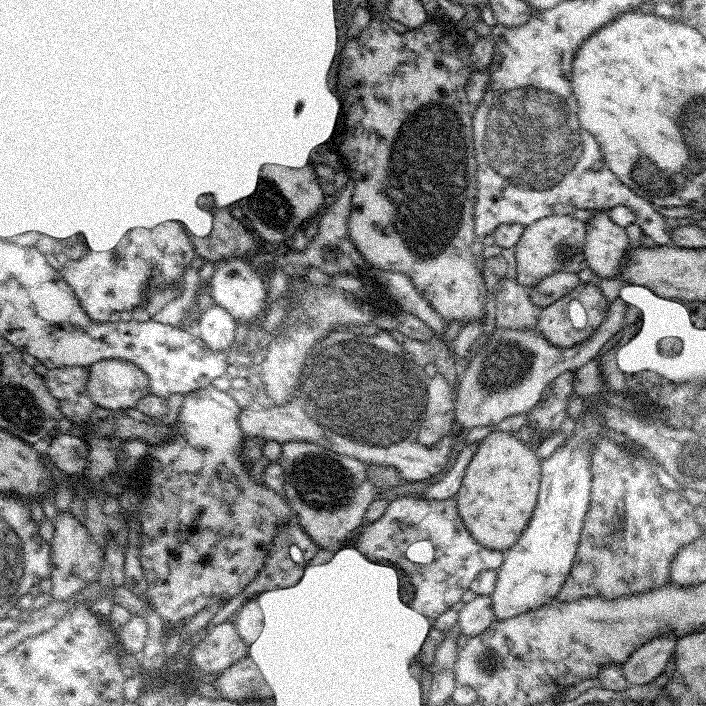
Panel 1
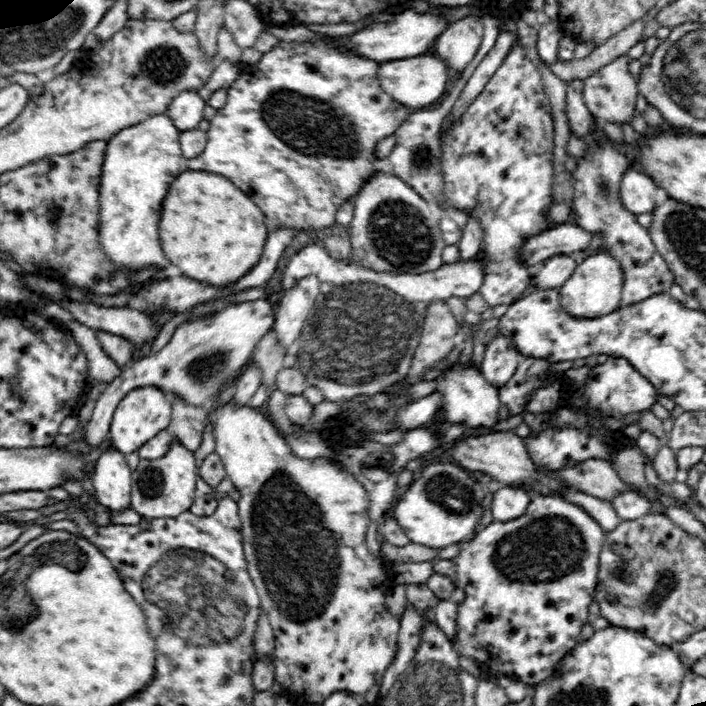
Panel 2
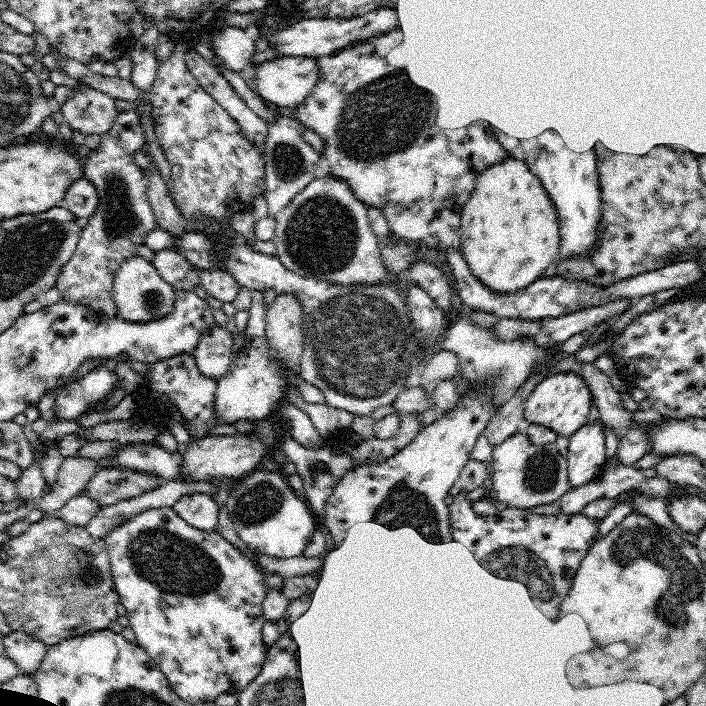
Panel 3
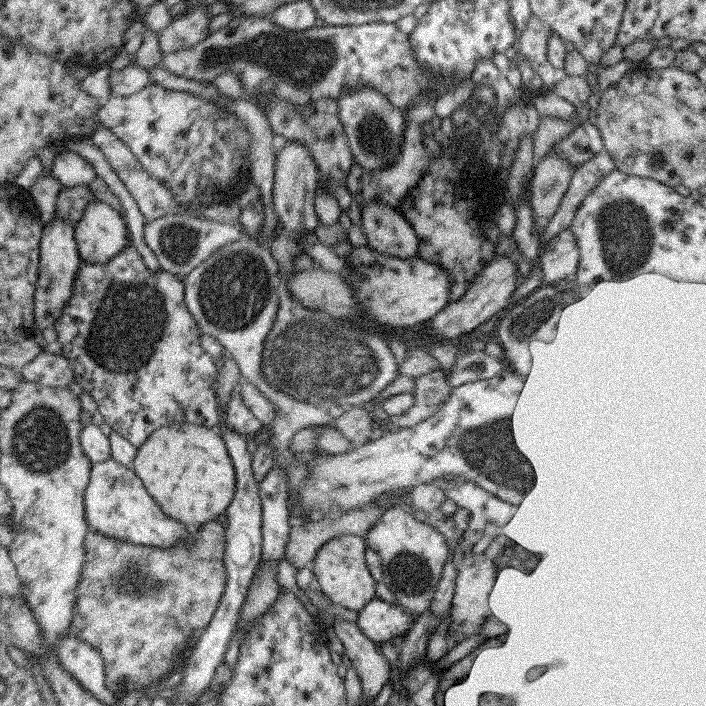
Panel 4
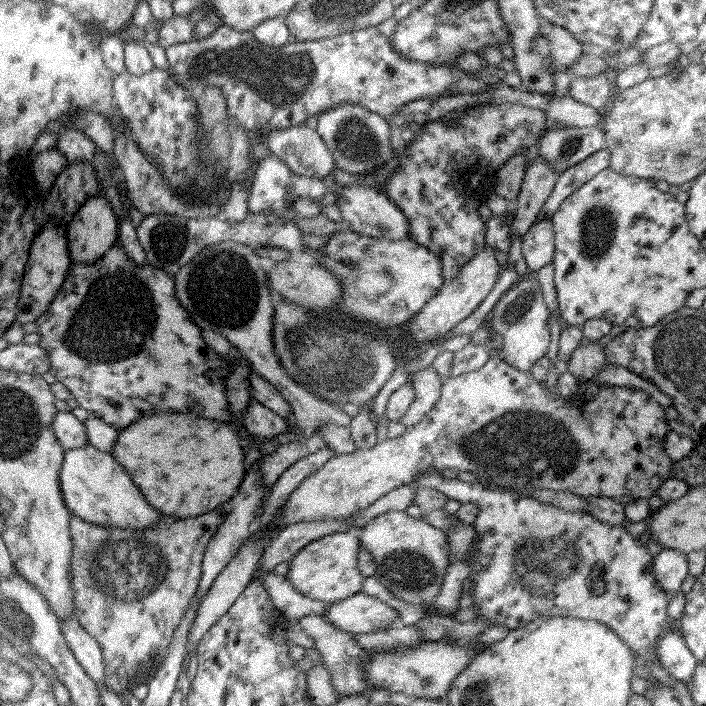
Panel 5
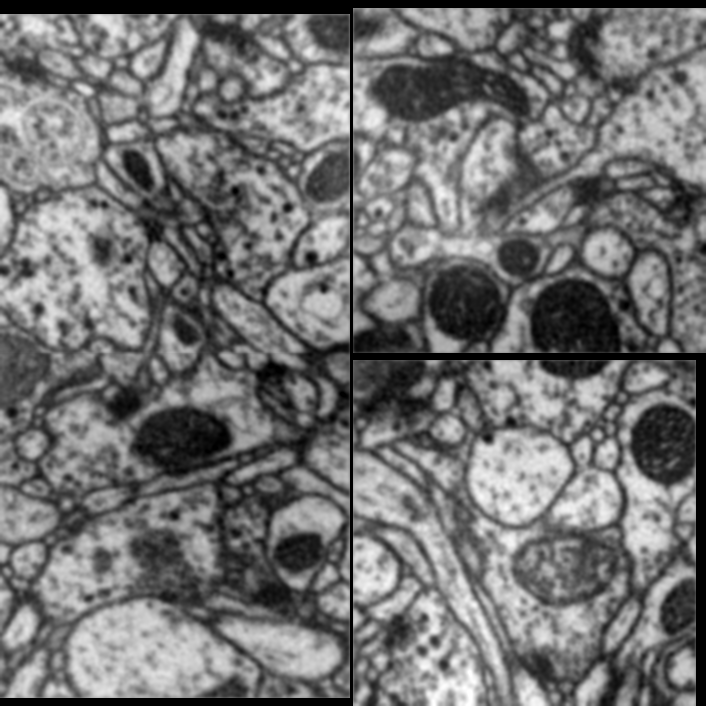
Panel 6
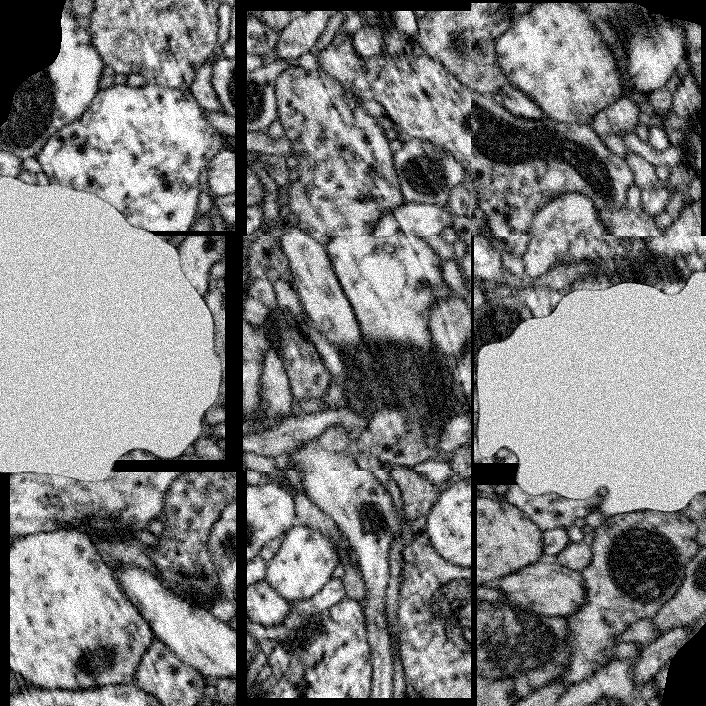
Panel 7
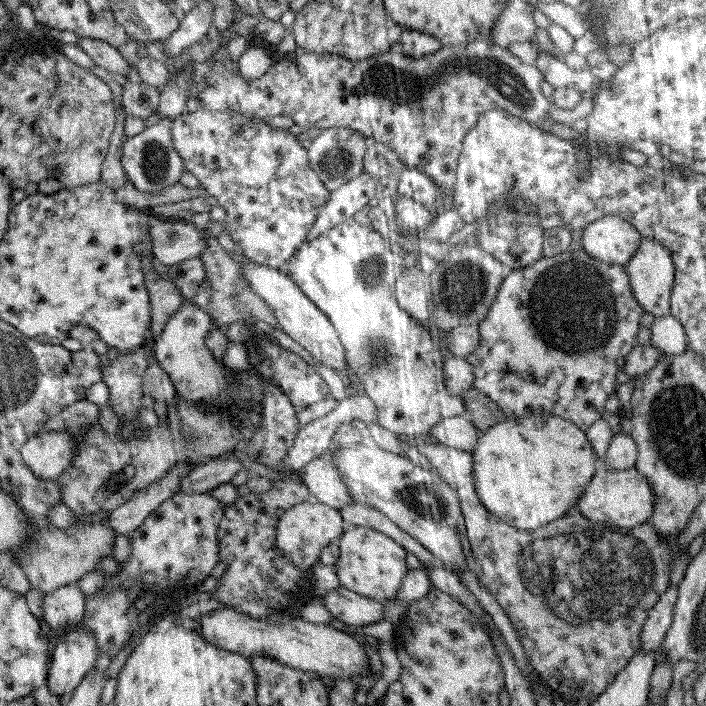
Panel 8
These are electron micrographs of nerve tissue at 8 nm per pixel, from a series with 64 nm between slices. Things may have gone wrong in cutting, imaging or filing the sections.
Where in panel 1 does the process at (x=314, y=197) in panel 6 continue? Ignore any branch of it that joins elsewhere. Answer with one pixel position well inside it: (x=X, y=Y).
(x=118, y=383)

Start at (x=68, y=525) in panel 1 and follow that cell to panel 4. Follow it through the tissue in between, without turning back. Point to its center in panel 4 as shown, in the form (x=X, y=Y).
(x=184, y=32)

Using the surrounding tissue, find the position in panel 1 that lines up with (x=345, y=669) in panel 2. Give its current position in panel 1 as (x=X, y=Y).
(x=399, y=54)

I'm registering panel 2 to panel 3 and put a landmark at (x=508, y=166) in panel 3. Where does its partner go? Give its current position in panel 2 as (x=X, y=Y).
(x=197, y=172)

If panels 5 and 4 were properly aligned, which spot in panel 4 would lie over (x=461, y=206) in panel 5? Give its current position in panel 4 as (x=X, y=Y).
(x=468, y=222)

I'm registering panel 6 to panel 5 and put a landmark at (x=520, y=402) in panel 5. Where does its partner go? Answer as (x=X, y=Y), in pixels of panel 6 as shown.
(x=181, y=396)

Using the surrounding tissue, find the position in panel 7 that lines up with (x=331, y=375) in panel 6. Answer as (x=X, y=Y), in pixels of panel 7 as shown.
(x=347, y=376)

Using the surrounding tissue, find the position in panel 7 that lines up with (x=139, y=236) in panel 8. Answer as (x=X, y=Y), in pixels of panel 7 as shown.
(x=206, y=158)

